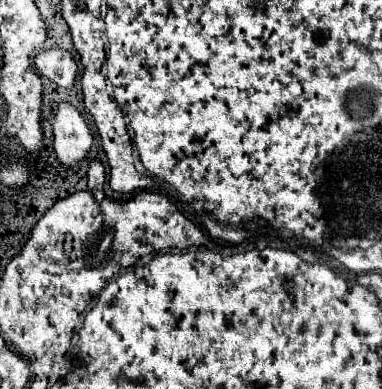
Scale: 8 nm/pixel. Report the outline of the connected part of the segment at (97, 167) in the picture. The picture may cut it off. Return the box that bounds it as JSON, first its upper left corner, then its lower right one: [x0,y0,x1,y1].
[87,161,105,201]

